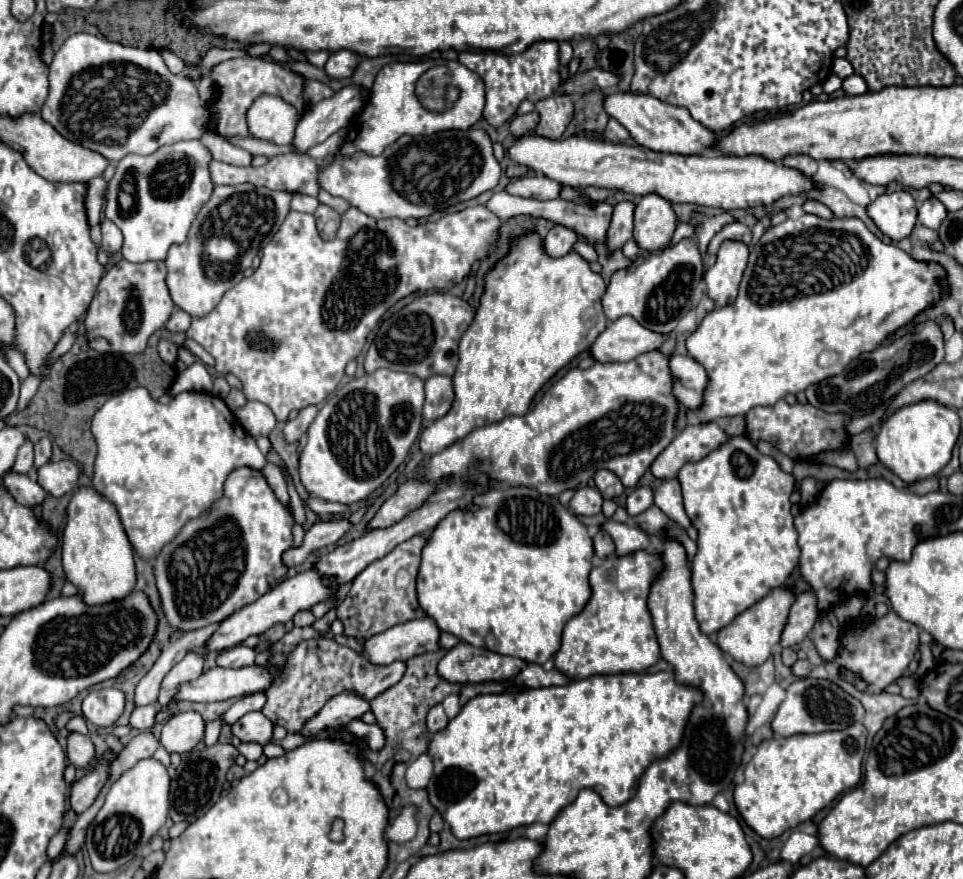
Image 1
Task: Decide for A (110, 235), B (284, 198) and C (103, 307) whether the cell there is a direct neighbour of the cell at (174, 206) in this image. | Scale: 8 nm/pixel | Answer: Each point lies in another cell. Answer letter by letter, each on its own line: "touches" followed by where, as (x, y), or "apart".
A: touches (119, 229)
B: touches (191, 223)
C: touches (140, 262)

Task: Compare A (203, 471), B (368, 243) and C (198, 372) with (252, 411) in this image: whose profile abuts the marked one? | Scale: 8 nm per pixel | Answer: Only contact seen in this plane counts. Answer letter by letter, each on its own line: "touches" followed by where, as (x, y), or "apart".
A: touches (242, 425)
B: touches (267, 407)
C: apart

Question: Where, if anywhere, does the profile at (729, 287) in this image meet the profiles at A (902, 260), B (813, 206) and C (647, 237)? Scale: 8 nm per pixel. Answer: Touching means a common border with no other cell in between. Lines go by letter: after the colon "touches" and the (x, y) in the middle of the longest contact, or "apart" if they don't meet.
A: touches (740, 281)
B: apart
C: apart

